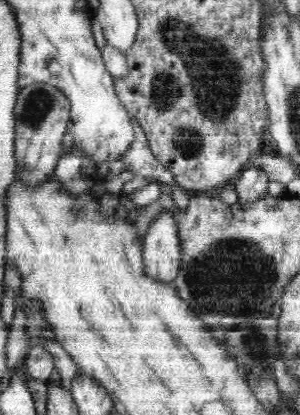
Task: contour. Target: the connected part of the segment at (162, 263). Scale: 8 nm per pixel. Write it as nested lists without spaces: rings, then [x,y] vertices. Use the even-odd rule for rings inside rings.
[[[160,213],[143,236],[141,254],[144,274],[160,283],[171,283],[180,270],[180,240],[176,230],[177,215]]]

